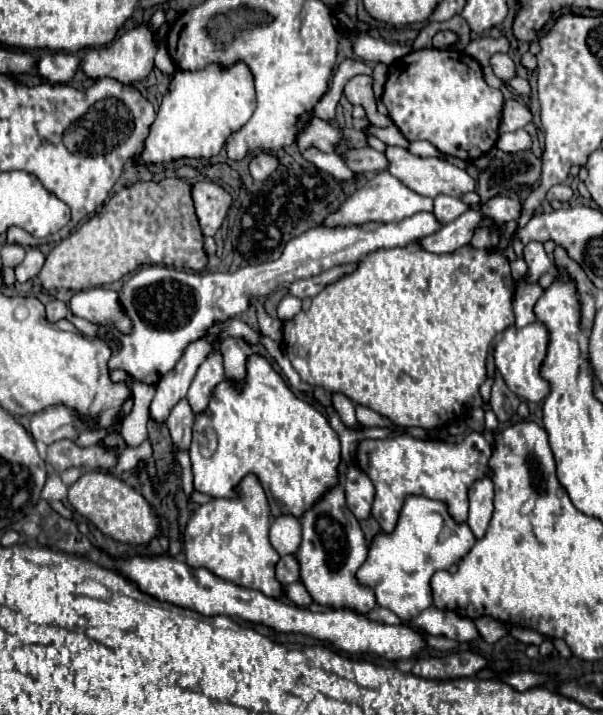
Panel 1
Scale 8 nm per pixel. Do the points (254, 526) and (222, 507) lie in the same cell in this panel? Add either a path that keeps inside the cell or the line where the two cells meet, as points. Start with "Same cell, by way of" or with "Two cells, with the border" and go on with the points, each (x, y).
Same cell, by way of (224, 507)

